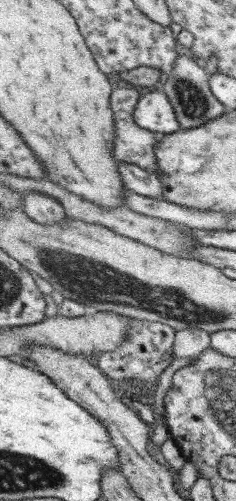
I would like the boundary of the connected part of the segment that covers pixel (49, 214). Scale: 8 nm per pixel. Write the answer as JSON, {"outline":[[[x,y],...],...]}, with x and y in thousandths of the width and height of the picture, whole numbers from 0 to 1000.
{"outline":[[[153,381],[106,385],[97,419],[123,433],[191,449],[263,445],[288,435],[271,409],[246,397]]]}

